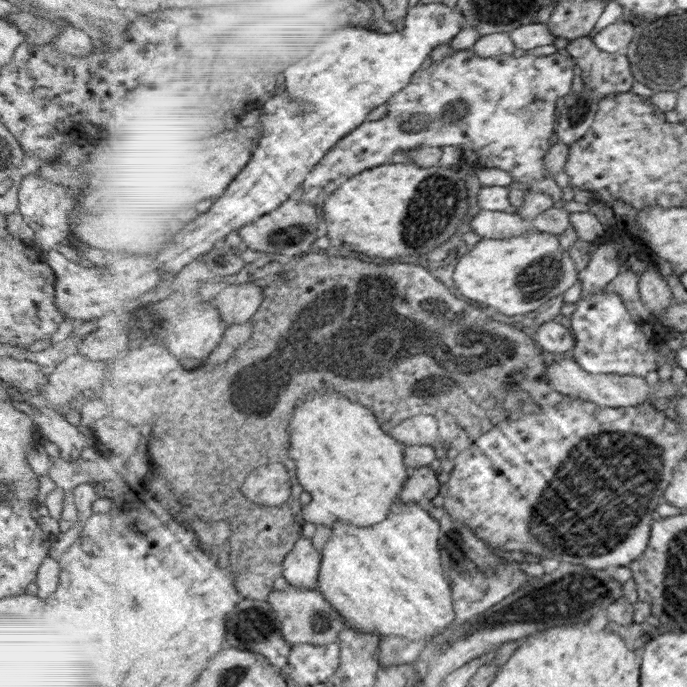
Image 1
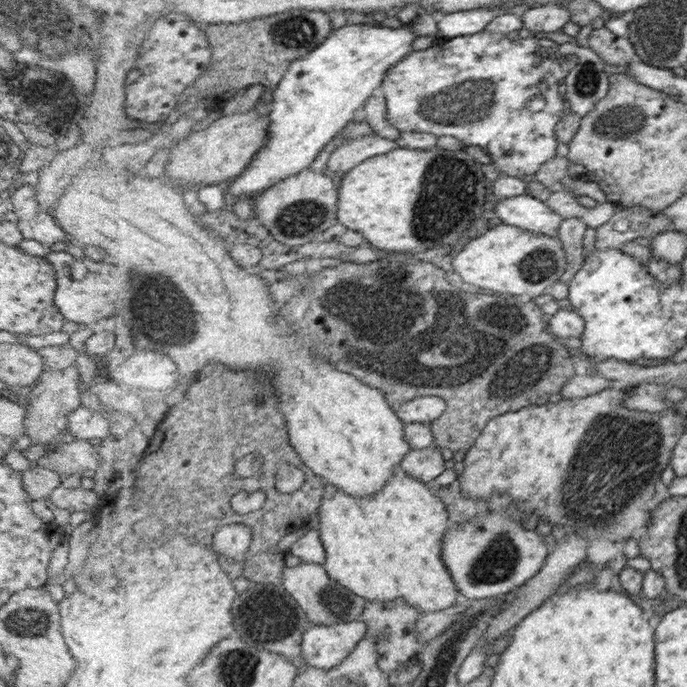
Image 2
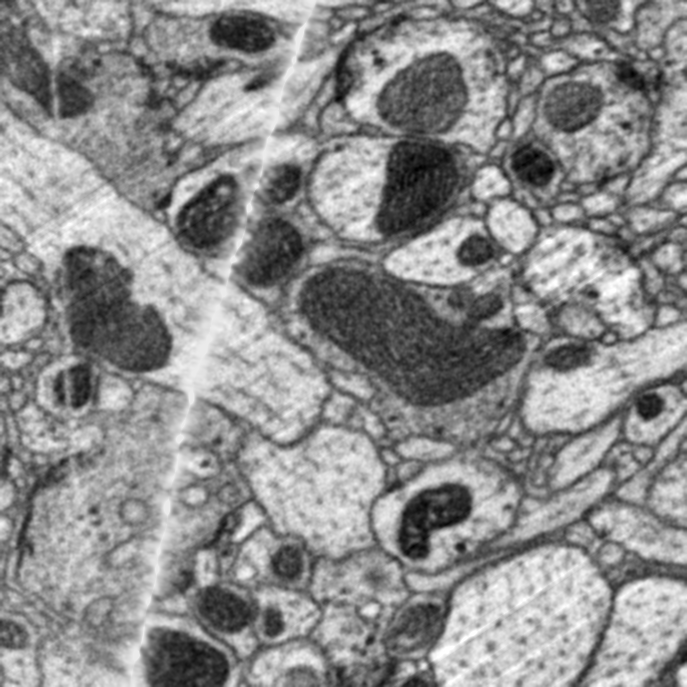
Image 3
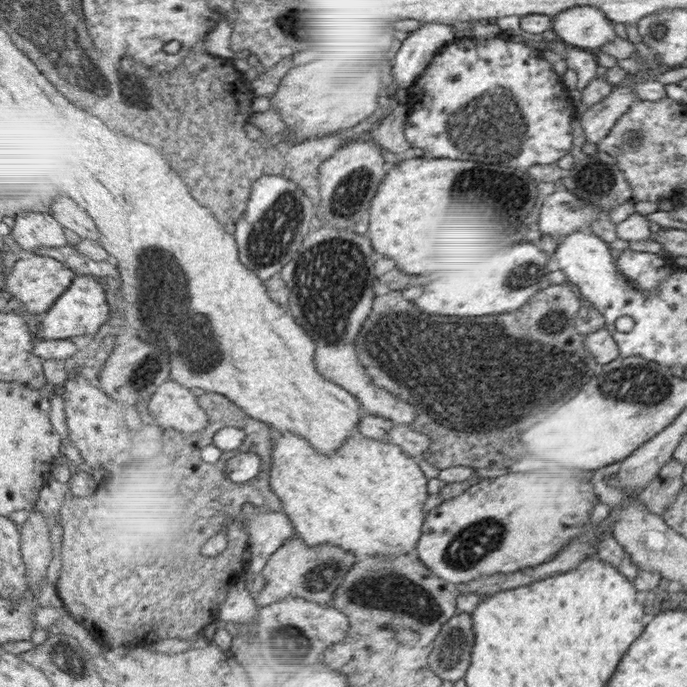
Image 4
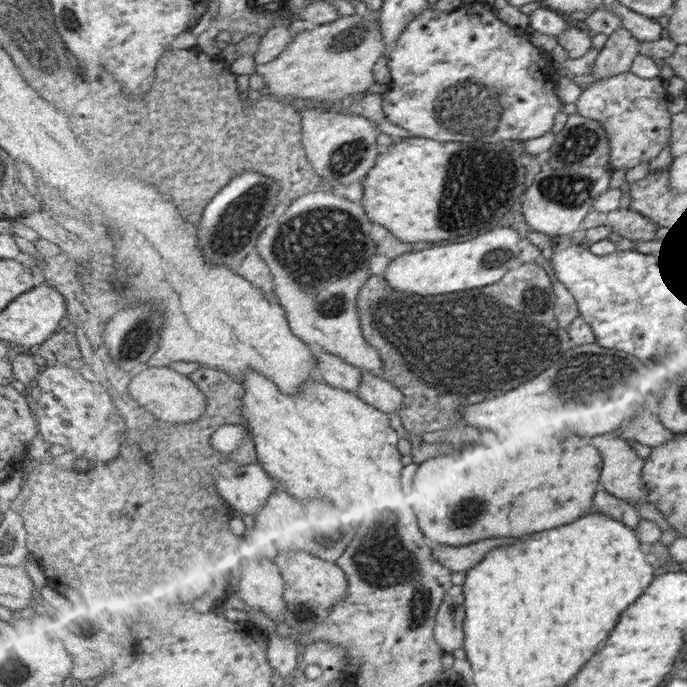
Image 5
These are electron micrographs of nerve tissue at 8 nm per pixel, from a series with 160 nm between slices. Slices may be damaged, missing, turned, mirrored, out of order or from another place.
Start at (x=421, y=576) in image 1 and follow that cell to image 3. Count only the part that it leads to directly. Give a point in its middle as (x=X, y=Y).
(x=323, y=489)

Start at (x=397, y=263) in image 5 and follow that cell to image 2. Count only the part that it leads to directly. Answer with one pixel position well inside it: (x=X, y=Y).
(x=506, y=260)

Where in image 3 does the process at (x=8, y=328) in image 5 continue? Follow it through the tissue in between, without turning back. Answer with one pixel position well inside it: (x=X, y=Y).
(x=22, y=311)

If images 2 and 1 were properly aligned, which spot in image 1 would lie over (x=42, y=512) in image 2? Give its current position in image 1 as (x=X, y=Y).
(x=32, y=516)

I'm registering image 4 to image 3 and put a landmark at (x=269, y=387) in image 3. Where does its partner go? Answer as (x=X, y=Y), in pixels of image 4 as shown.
(x=315, y=419)

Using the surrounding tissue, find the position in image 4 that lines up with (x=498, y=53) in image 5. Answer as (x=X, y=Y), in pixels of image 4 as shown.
(x=523, y=76)

